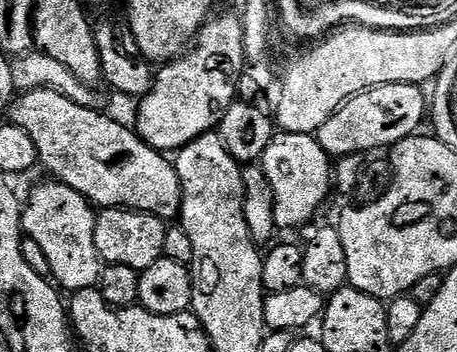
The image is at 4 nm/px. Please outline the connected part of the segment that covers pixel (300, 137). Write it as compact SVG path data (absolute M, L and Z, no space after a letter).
M280 132L272 136L271 146L263 152L261 168L273 193L276 230L299 229L309 224L326 203L331 189L333 193L332 158L310 133Z

